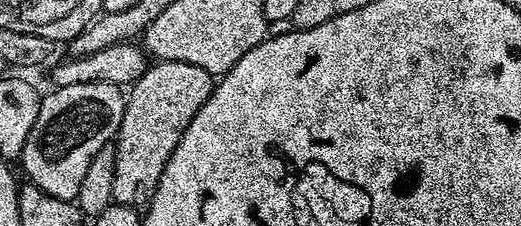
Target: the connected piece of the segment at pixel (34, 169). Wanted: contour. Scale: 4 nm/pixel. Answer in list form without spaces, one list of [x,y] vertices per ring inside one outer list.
[[[68,84],[58,86],[49,95],[43,97],[40,104],[40,112],[36,116],[36,124],[28,136],[28,144],[24,144],[24,152],[20,159],[20,165],[26,169],[26,174],[31,183],[39,186],[48,196],[56,196],[56,200],[74,202],[80,192],[80,184],[88,173],[88,167],[96,152],[100,148],[111,145],[118,137],[120,120],[124,120],[124,108],[126,107],[126,94],[119,87],[112,84]]]

